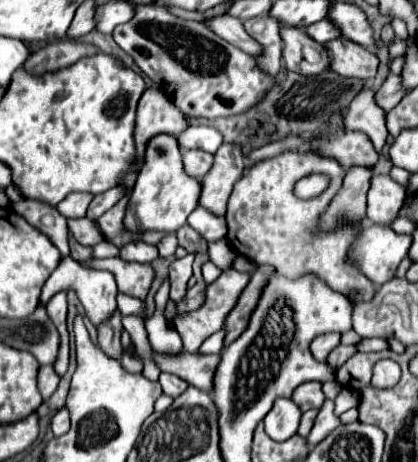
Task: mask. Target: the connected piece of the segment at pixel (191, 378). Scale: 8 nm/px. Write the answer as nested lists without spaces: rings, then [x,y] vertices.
[[[182,352],[178,358],[162,358],[160,354],[154,354],[156,362],[160,364],[162,372],[170,372],[180,376],[182,380],[190,382],[192,386],[198,386],[206,394],[214,394],[214,374],[220,364],[220,354],[190,354]]]

